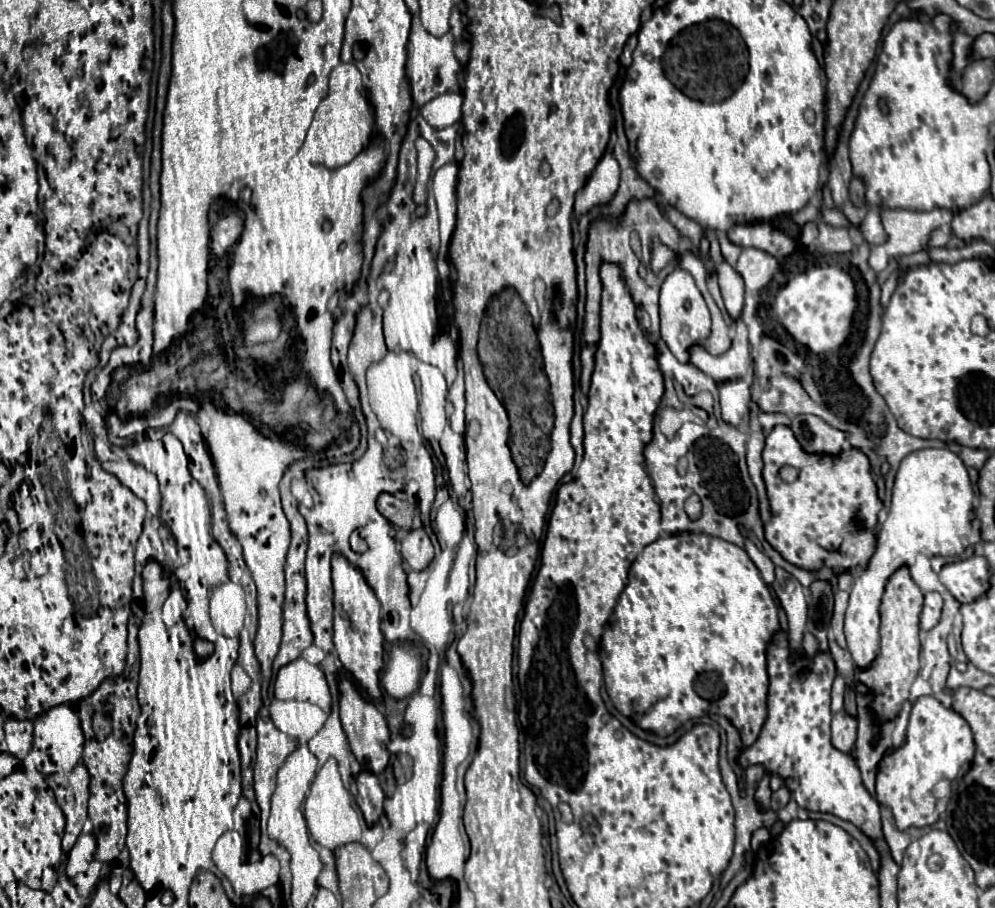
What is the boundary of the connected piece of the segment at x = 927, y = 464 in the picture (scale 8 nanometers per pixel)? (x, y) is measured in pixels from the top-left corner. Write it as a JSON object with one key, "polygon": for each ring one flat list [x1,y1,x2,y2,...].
{"polygon":[[949,449,909,453,897,471,889,517,877,537,877,549,865,571,857,571,845,613,847,649,857,669,869,669,879,653,879,601,885,583,901,565,913,565,915,555,957,557,965,551,963,537,971,533,975,495,963,461]]}

